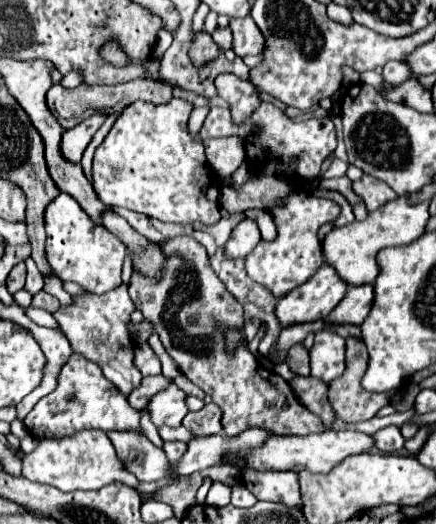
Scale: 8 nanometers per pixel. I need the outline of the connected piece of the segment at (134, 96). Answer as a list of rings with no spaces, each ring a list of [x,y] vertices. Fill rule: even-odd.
[[[143,78],[131,80],[127,84],[119,84],[119,86],[87,86],[87,84],[81,84],[79,88],[73,88],[73,90],[67,90],[63,86],[53,86],[47,92],[47,106],[55,112],[57,122],[67,130],[67,128],[77,126],[83,118],[87,118],[93,112],[117,114],[125,106],[133,104],[135,100],[147,100],[151,104],[165,104],[167,102],[167,92],[171,92],[171,86],[151,82],[151,80],[143,80]]]

